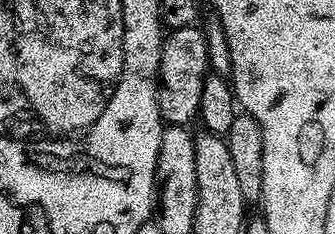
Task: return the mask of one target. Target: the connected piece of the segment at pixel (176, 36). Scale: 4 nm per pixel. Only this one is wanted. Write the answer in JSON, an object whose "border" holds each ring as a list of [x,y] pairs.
{"border":[[[202,26],[177,27],[166,32],[159,62],[159,112],[167,125],[187,125],[199,114],[201,85],[209,74],[209,49]]]}

